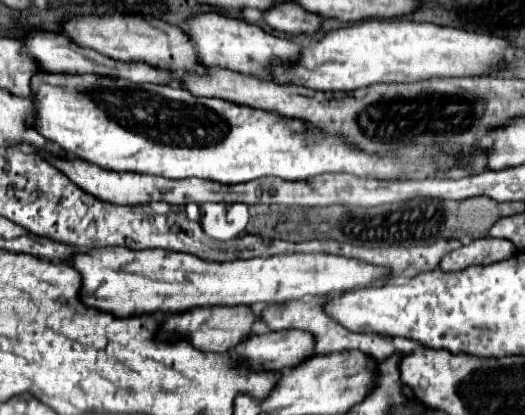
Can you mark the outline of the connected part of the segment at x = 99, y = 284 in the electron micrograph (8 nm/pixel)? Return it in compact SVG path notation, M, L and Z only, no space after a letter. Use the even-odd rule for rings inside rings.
M93 248L87 252L77 250L69 264L79 268L81 274L81 292L79 298L85 306L97 308L103 312L111 312L115 316L145 316L145 314L167 314L167 312L183 312L195 306L251 306L255 302L291 302L305 296L319 296L319 294L339 294L345 290L357 290L367 284L373 284L377 278L387 274L387 270L333 254L279 254L269 258L251 258L251 260L233 260L233 262L207 262L193 254L181 254L161 248L149 250L131 250L131 248Z

